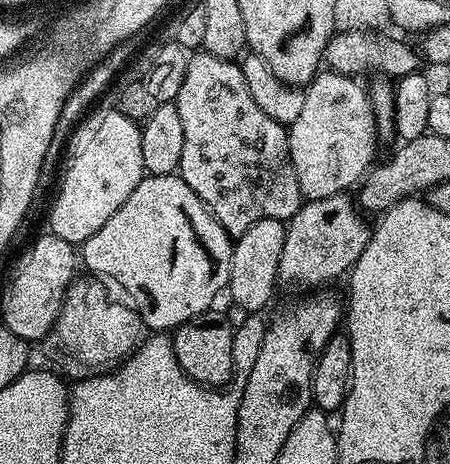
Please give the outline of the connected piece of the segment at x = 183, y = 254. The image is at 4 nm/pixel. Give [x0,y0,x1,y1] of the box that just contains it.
[81,175,233,330]

